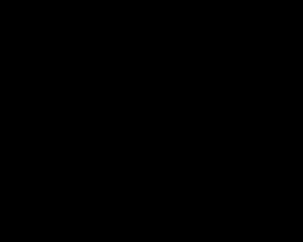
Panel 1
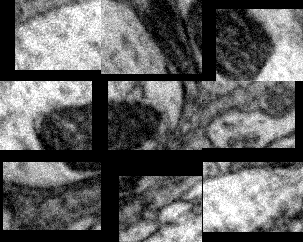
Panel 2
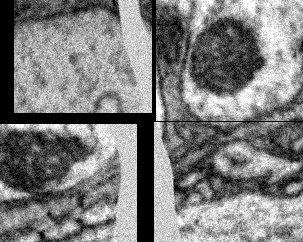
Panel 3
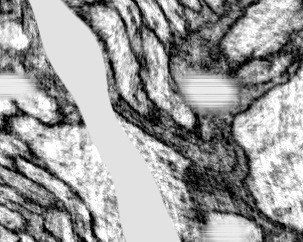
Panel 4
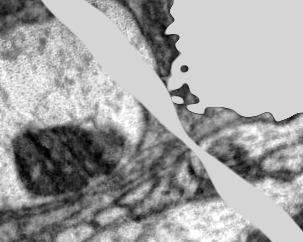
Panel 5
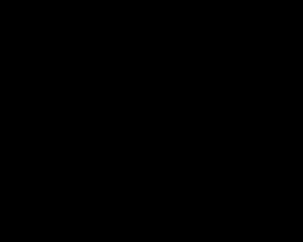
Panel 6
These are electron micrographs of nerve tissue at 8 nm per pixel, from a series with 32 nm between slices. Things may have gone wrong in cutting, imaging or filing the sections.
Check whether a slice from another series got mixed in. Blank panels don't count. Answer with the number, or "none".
4

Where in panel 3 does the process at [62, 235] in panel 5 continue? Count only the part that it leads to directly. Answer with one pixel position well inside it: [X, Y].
[66, 228]

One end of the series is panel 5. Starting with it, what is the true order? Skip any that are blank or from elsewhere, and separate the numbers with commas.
5, 2, 3

